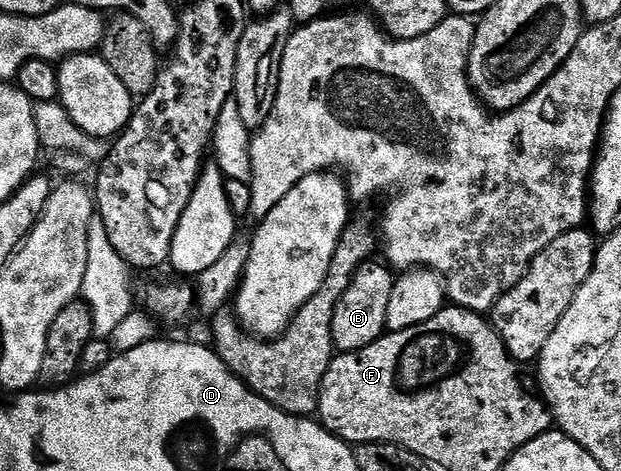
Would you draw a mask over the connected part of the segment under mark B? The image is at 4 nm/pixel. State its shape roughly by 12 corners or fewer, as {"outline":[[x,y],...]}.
{"outline":[[361,265],[332,315],[338,353],[387,332],[396,277]]}

